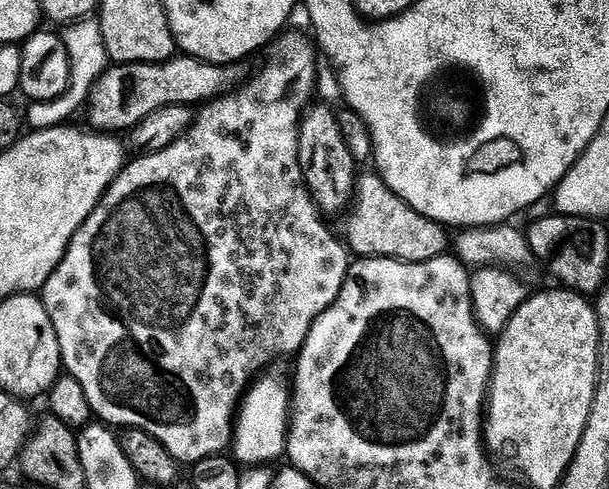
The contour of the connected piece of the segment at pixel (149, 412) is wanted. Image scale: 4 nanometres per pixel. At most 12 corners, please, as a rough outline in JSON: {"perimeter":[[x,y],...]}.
{"perimeter":[[320,50],[127,161],[40,291],[182,464],[352,258],[306,189]]}

